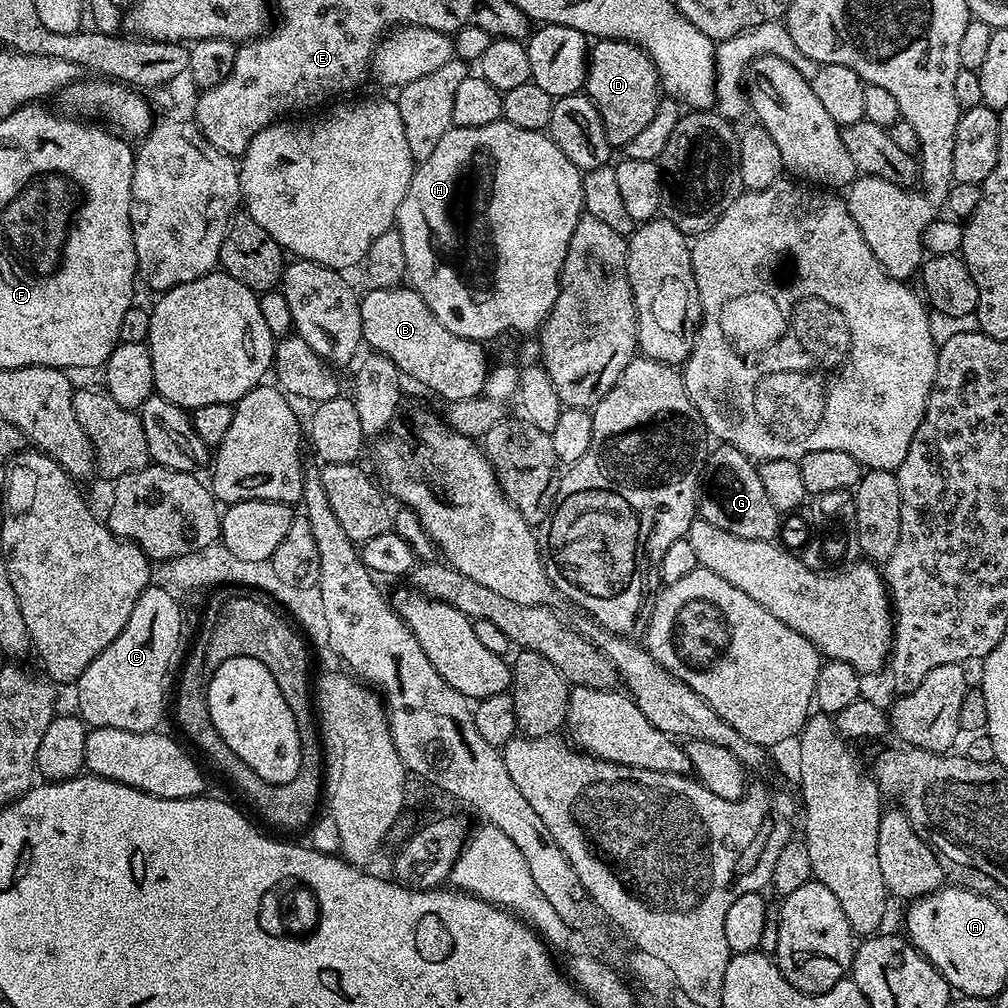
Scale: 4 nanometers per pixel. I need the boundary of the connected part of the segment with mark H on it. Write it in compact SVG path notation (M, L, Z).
M503 118L495 120L490 126L474 126L473 128L457 128L453 126L450 130L446 130L446 134L442 134L442 139L438 142L438 147L430 154L430 158L419 161L415 165L412 173L412 181L406 190L406 198L402 198L402 206L398 206L396 211L395 231L399 232L402 238L402 251L406 254L406 280L412 289L422 298L422 302L426 302L426 306L430 306L430 310L434 314L434 318L438 318L438 322L442 322L442 326L446 326L446 330L450 330L450 334L458 334L467 340L477 342L489 342L496 335L503 332L515 332L523 334L523 332L539 333L540 328L544 324L544 319L550 314L550 310L554 306L554 302L560 293L560 271L564 265L566 258L566 250L570 246L570 238L574 234L574 226L578 226L580 217L585 215L584 195L582 194L582 182L584 177L581 169L574 166L574 162L570 162L570 158L566 158L566 154L562 154L562 150L558 150L558 146L544 132L535 132L534 130L522 130L522 126L514 126L510 122L506 122Z

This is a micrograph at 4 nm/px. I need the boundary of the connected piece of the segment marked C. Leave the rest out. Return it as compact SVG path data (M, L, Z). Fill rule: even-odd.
M150 586L134 602L134 610L126 626L122 626L122 634L82 670L82 674L74 681L76 688L76 708L81 720L89 729L113 728L114 730L130 730L131 732L150 732L157 727L160 715L164 712L164 683L168 680L168 671L172 668L172 659L176 651L182 647L180 626L182 623L182 604L175 600L173 593L167 588Z

